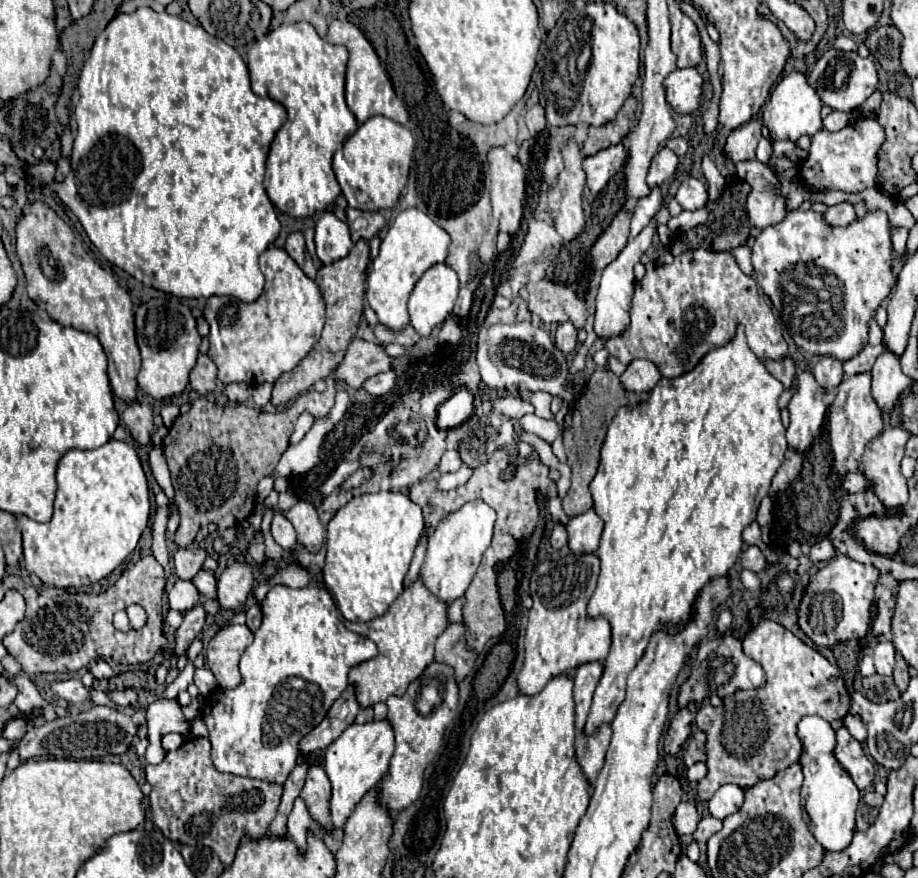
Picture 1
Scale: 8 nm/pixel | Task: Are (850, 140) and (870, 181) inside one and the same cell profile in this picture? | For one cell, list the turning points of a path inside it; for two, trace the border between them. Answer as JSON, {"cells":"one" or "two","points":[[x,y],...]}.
{"cells":"one","points":[[860,159]]}

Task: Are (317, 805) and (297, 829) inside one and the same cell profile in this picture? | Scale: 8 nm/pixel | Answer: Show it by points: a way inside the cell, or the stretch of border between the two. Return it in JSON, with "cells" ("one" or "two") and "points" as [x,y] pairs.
{"cells":"two","points":[[299,797],[302,798],[302,800],[306,803],[310,816],[320,826],[322,826],[323,829],[328,830],[329,833]]}

